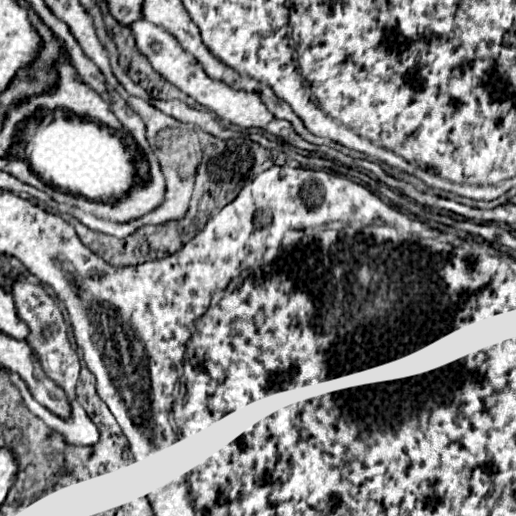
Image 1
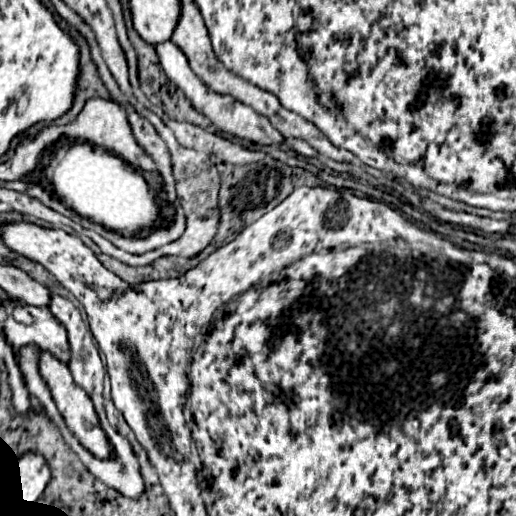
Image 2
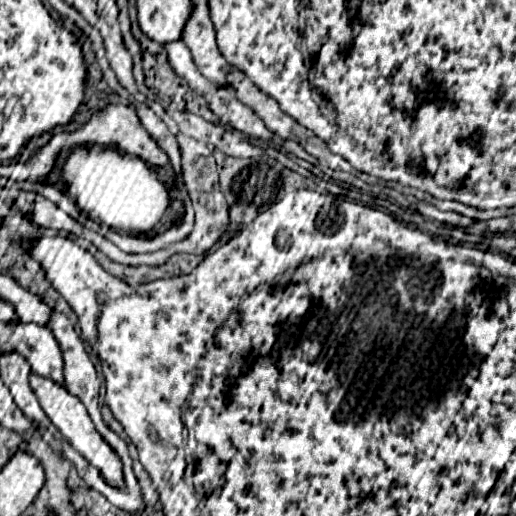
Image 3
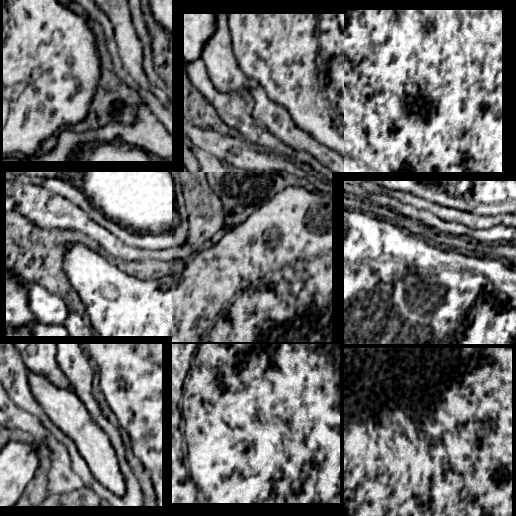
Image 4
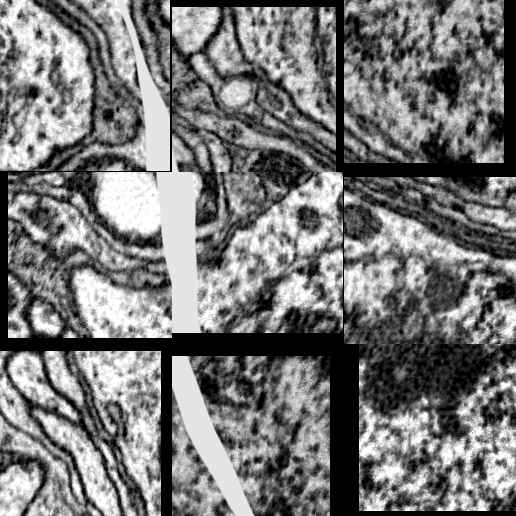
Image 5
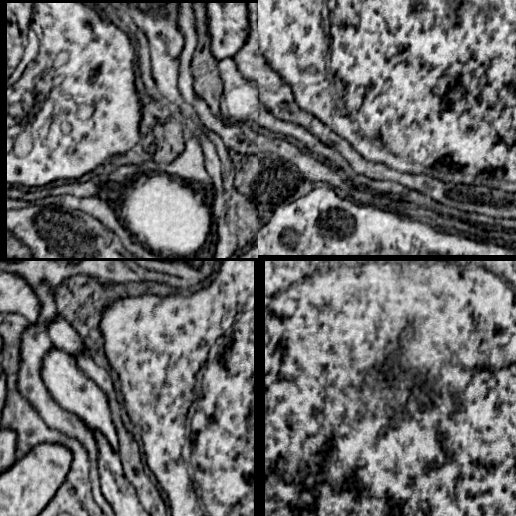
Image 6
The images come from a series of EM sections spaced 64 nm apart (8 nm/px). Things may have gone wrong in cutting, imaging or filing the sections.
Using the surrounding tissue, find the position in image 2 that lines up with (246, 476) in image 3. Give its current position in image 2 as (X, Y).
(255, 483)

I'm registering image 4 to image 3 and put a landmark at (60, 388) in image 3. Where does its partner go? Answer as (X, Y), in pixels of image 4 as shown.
(49, 377)

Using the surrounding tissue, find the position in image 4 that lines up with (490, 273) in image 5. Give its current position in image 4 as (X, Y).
(469, 276)

